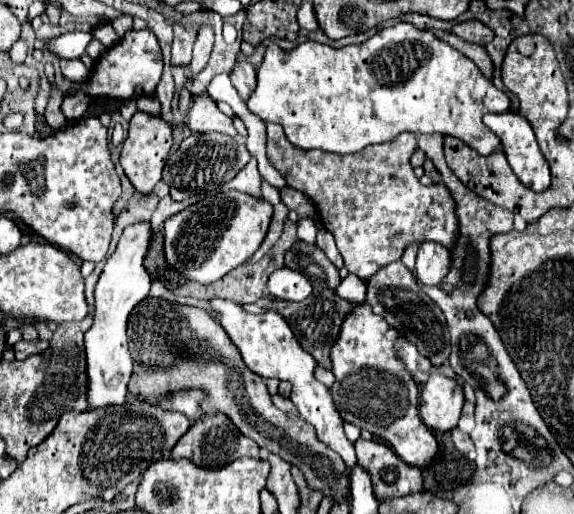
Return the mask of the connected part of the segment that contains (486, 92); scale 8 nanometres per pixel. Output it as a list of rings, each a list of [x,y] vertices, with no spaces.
[[[398,23],[378,31],[360,45],[346,45],[342,49],[318,41],[304,41],[284,51],[270,41],[264,61],[258,67],[258,85],[246,105],[262,121],[282,125],[288,141],[302,149],[348,155],[374,143],[394,141],[400,133],[412,131],[452,135],[480,155],[490,155],[498,149],[498,137],[488,131],[482,117],[486,113],[504,113],[510,107],[510,99],[504,91],[496,89],[468,57],[440,41],[434,33],[416,29],[412,23]]]

